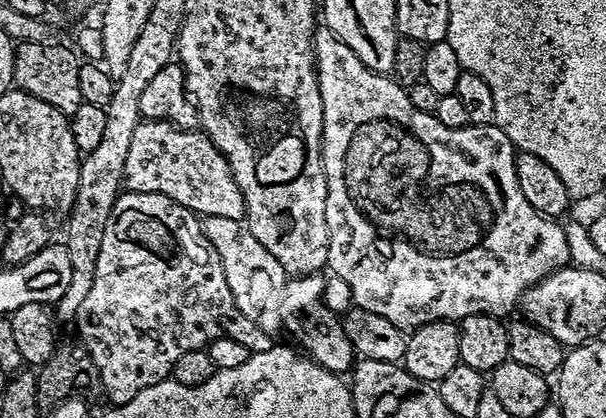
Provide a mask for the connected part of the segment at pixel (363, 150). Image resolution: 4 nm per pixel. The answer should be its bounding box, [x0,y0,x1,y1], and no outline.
[315,27,571,331]

